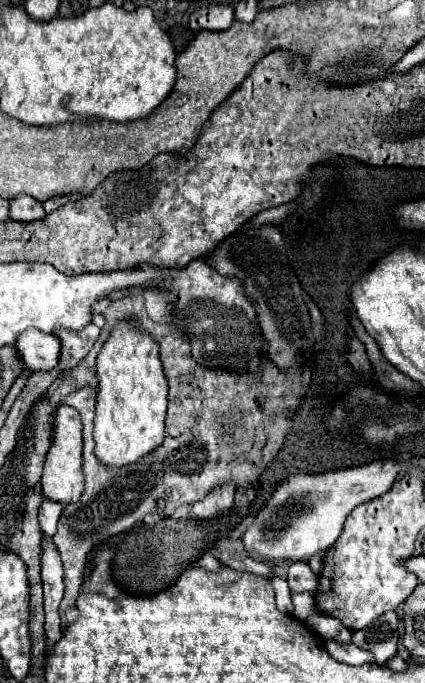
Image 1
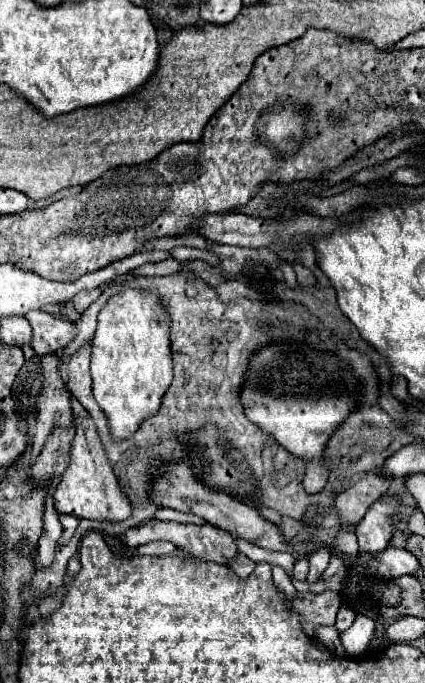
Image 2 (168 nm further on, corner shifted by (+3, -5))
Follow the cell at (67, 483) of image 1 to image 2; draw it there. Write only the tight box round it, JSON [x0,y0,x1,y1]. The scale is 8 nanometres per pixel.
[53,401,131,521]

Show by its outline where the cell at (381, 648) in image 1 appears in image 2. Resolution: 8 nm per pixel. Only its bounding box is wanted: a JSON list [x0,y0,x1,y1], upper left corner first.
[341,619,375,653]

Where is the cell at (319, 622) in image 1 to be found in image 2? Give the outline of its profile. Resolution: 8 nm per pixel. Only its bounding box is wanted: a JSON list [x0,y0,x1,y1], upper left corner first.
[335,607,355,633]

